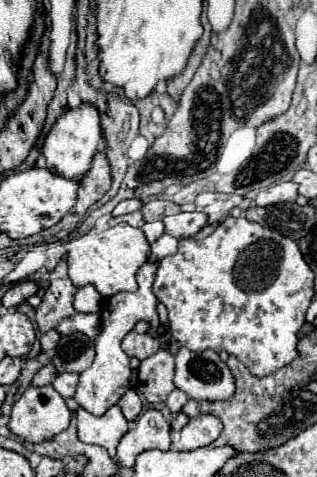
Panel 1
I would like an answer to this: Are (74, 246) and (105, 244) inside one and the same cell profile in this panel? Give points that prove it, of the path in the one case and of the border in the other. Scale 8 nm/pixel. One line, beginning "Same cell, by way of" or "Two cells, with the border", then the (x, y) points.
Same cell, by way of (89, 243)

